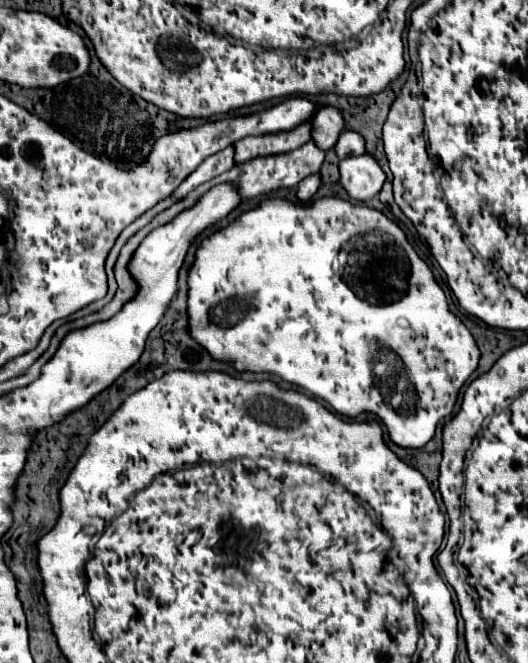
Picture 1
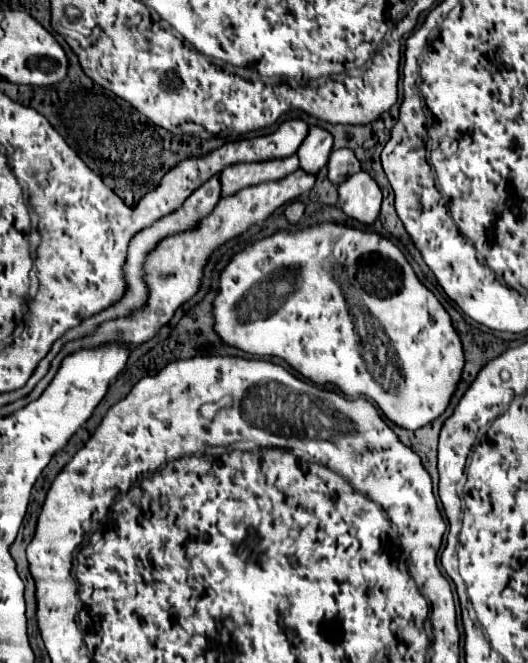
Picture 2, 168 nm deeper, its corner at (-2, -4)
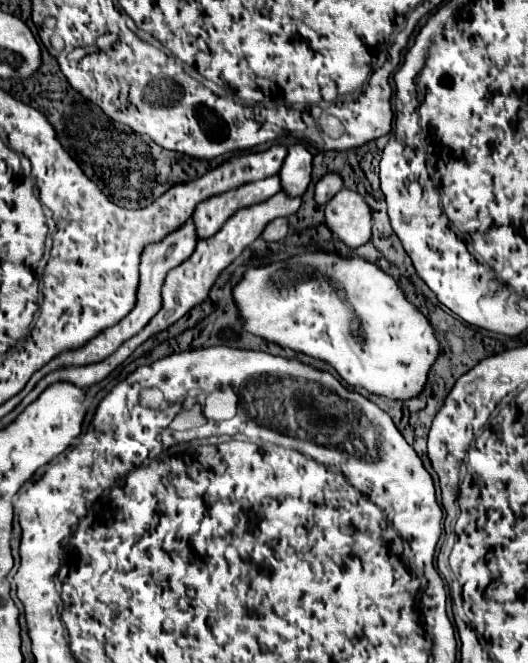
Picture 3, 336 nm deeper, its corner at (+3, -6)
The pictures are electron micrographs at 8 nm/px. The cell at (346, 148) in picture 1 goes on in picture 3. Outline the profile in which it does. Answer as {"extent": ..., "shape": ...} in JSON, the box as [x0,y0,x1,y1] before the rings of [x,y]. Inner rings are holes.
{"extent":[314,172,342,204],"shape":[[[334,172],[326,174],[318,184],[316,184],[316,190],[314,190],[314,200],[316,204],[326,204],[330,202],[338,192],[342,190],[342,178]]]}

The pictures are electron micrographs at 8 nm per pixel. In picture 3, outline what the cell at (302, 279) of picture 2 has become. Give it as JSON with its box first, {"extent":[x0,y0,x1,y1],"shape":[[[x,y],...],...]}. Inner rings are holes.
{"extent":[234,250,438,400],"shape":[[[304,250],[304,254],[294,258],[292,262],[294,262],[292,266],[270,264],[270,266],[264,266],[264,268],[250,268],[246,272],[244,280],[234,288],[234,302],[238,304],[240,316],[244,318],[244,328],[248,332],[256,334],[256,336],[266,338],[268,342],[276,342],[276,344],[280,344],[284,348],[292,348],[296,352],[302,352],[302,354],[308,354],[308,356],[314,356],[314,358],[320,358],[320,360],[328,362],[330,366],[336,368],[336,372],[342,376],[342,380],[348,382],[350,386],[362,386],[368,392],[374,392],[374,394],[380,394],[380,396],[388,396],[388,398],[394,398],[394,400],[410,400],[410,398],[418,396],[422,392],[424,384],[426,384],[430,366],[438,358],[438,340],[434,336],[434,330],[432,330],[428,318],[422,312],[418,312],[416,306],[412,306],[406,300],[404,292],[398,288],[394,278],[390,278],[376,264],[372,264],[372,262],[368,262],[364,258],[348,260],[348,258],[342,258],[342,256],[336,256],[336,254],[322,254],[322,250]]]}

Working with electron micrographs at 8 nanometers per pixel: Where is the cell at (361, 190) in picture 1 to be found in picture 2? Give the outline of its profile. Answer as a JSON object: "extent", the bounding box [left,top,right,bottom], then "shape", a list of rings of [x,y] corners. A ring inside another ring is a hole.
{"extent":[339,170,381,224],"shape":[[[361,170],[339,184],[339,206],[347,216],[363,224],[373,224],[379,216],[381,188],[365,170]]]}

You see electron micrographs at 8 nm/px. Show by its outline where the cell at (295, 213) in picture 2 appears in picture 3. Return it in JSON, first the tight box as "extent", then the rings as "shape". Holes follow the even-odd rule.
{"extent":[260,218,288,242],"shape":[[[276,218],[274,222],[270,222],[270,224],[264,228],[264,232],[262,232],[260,238],[266,240],[266,242],[278,242],[278,240],[282,240],[286,234],[288,234],[288,220]]]}

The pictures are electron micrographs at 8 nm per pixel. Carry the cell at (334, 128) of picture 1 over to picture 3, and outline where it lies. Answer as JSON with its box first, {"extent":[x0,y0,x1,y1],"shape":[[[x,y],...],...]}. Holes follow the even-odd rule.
{"extent":[278,144,312,198],"shape":[[[304,144],[288,146],[288,154],[278,172],[282,190],[290,198],[302,196],[308,188],[310,172],[312,172],[312,154],[306,150],[306,146]]]}

